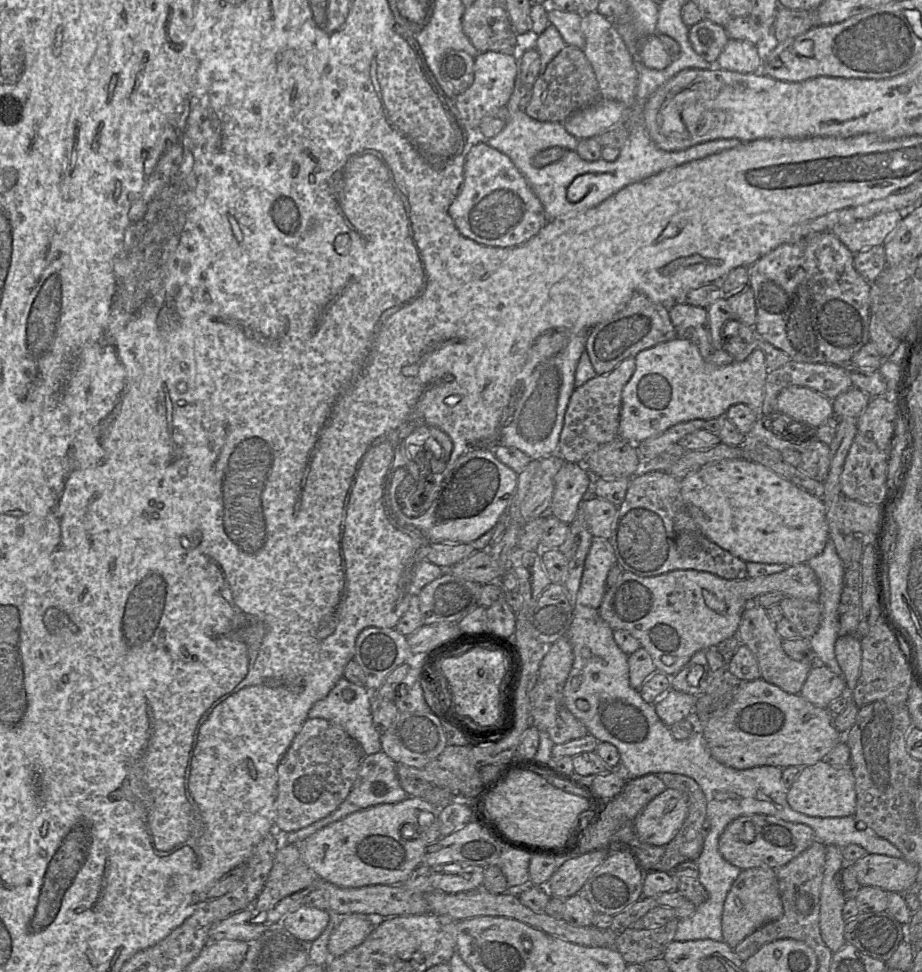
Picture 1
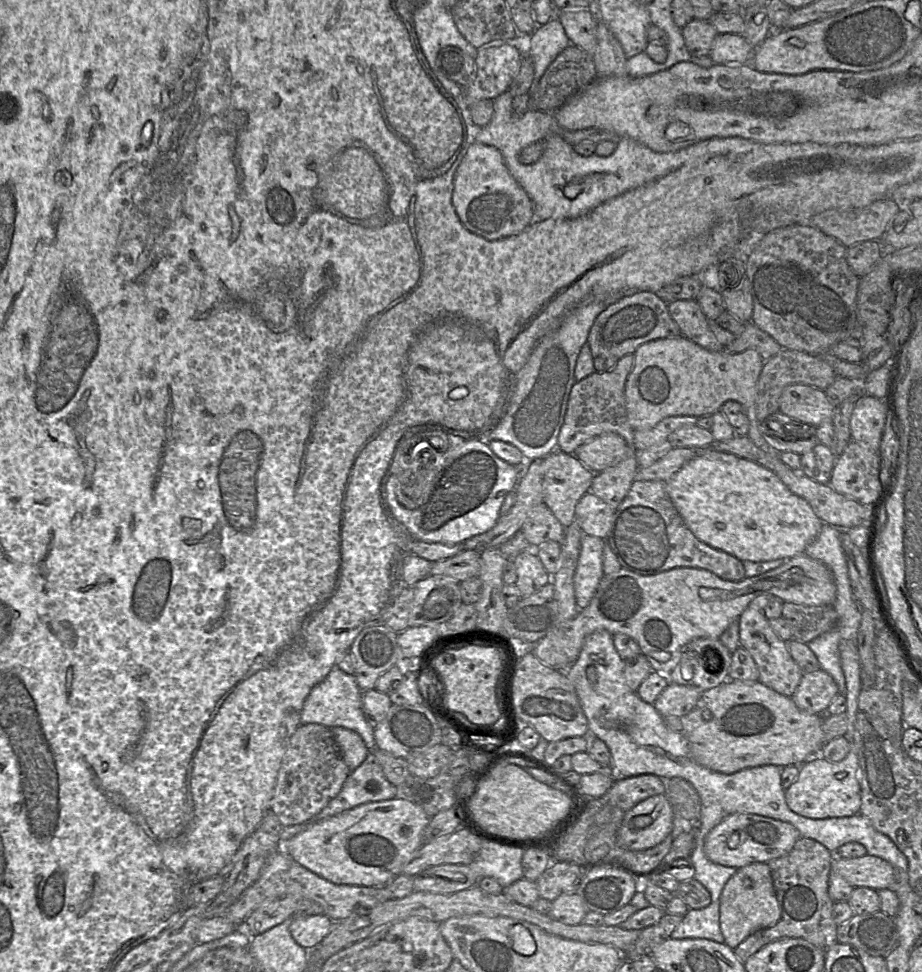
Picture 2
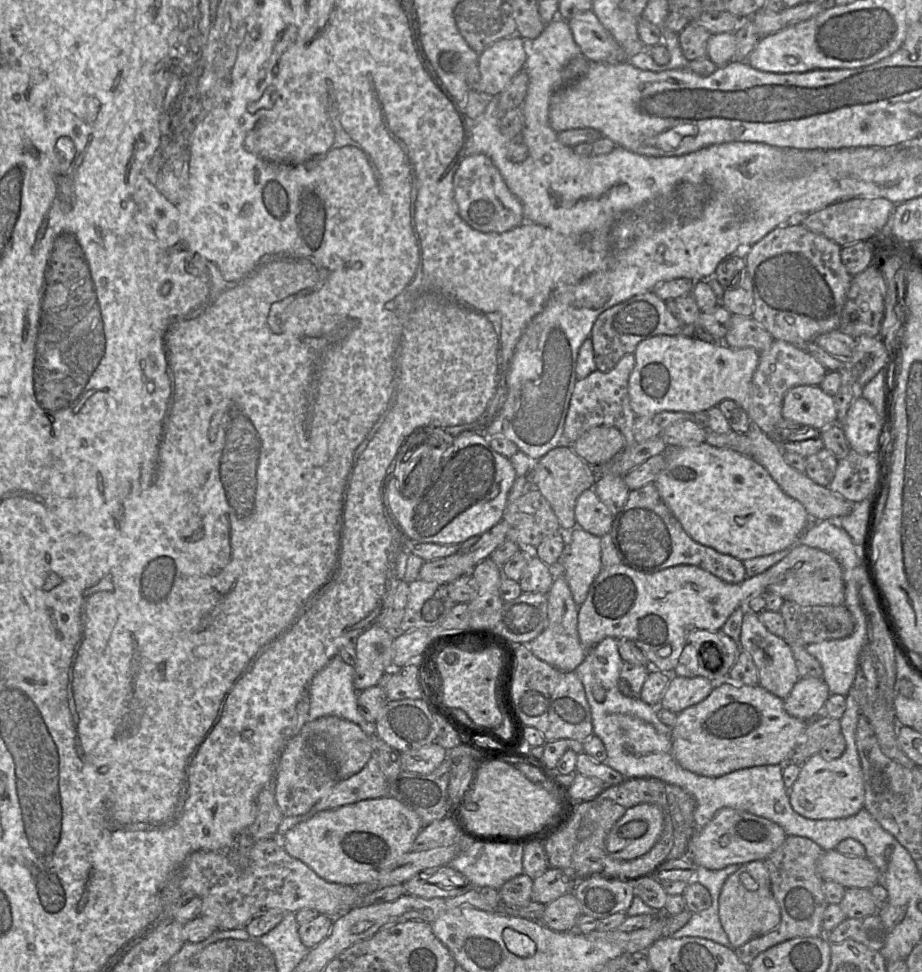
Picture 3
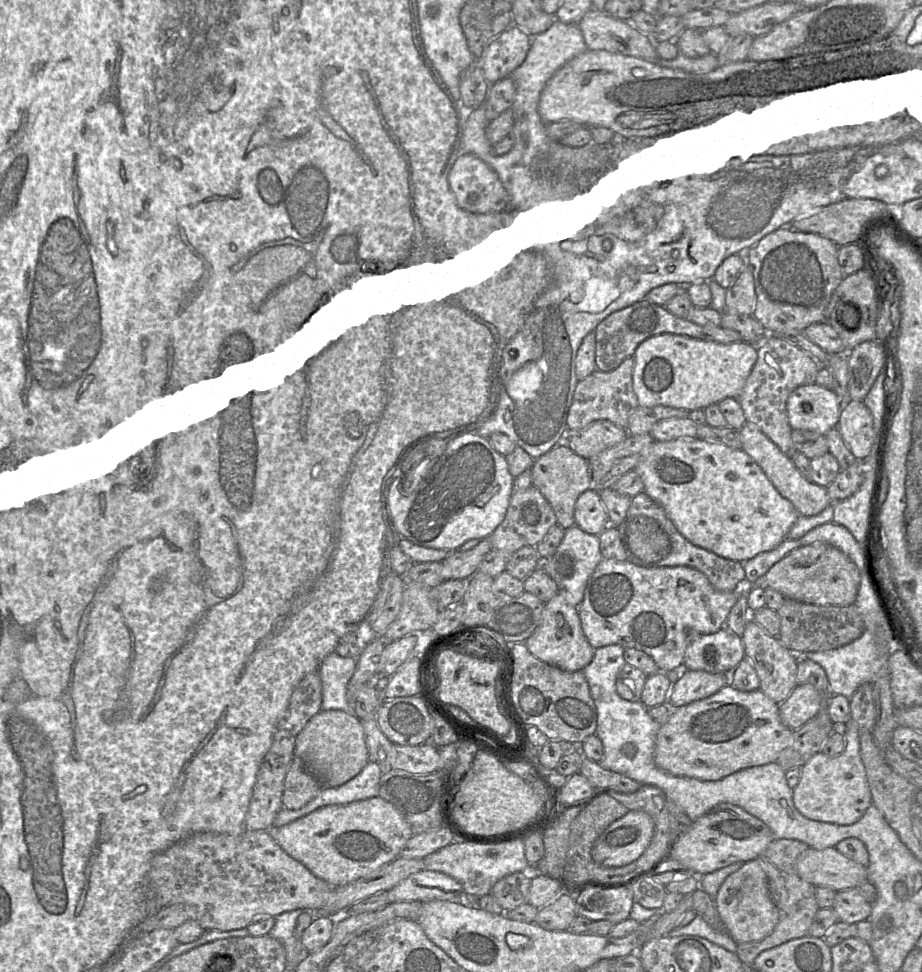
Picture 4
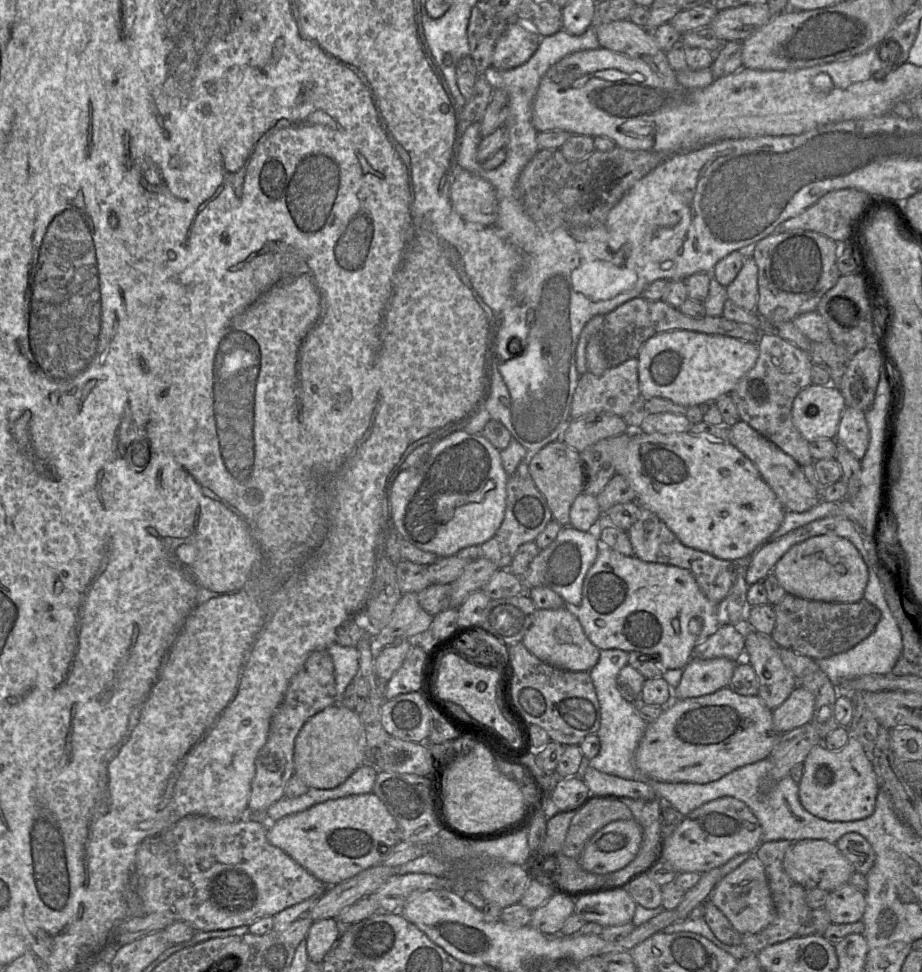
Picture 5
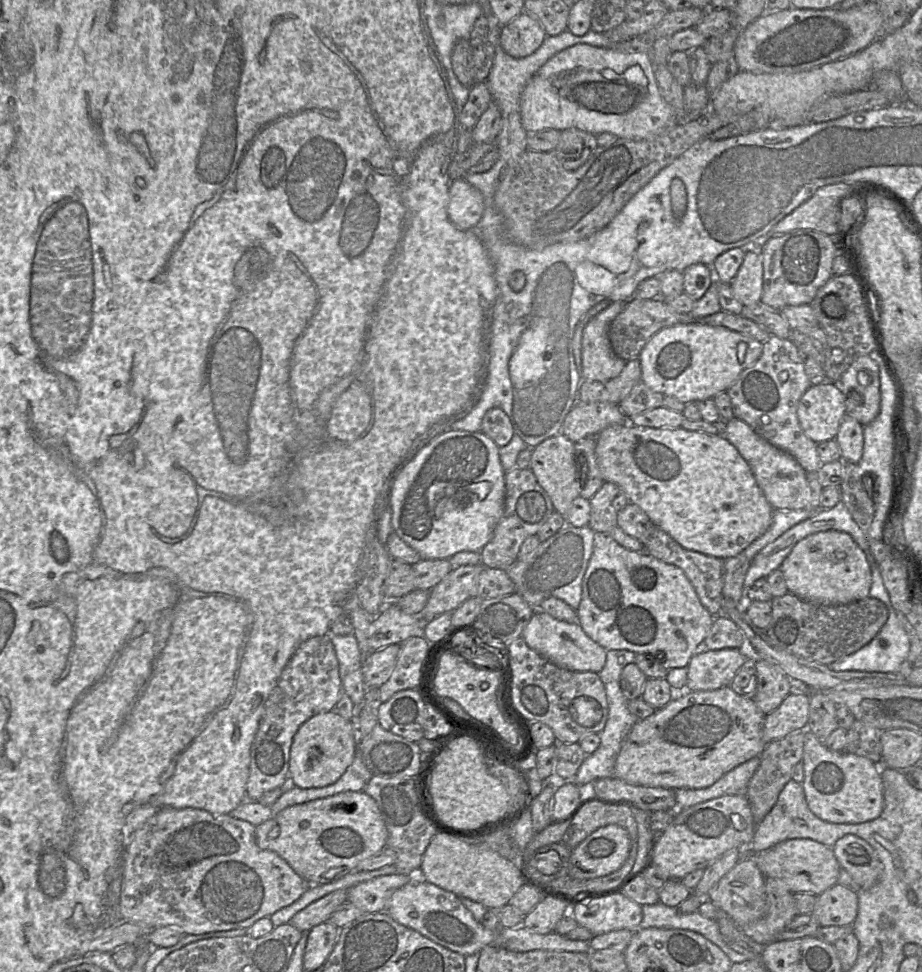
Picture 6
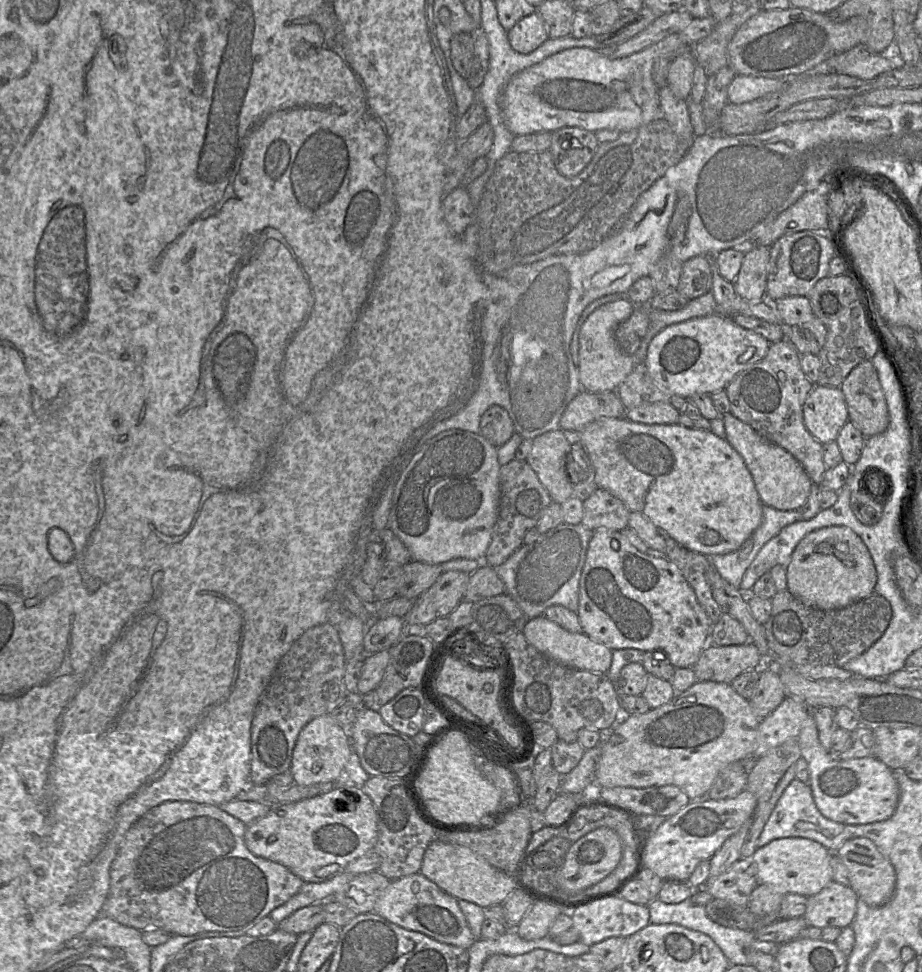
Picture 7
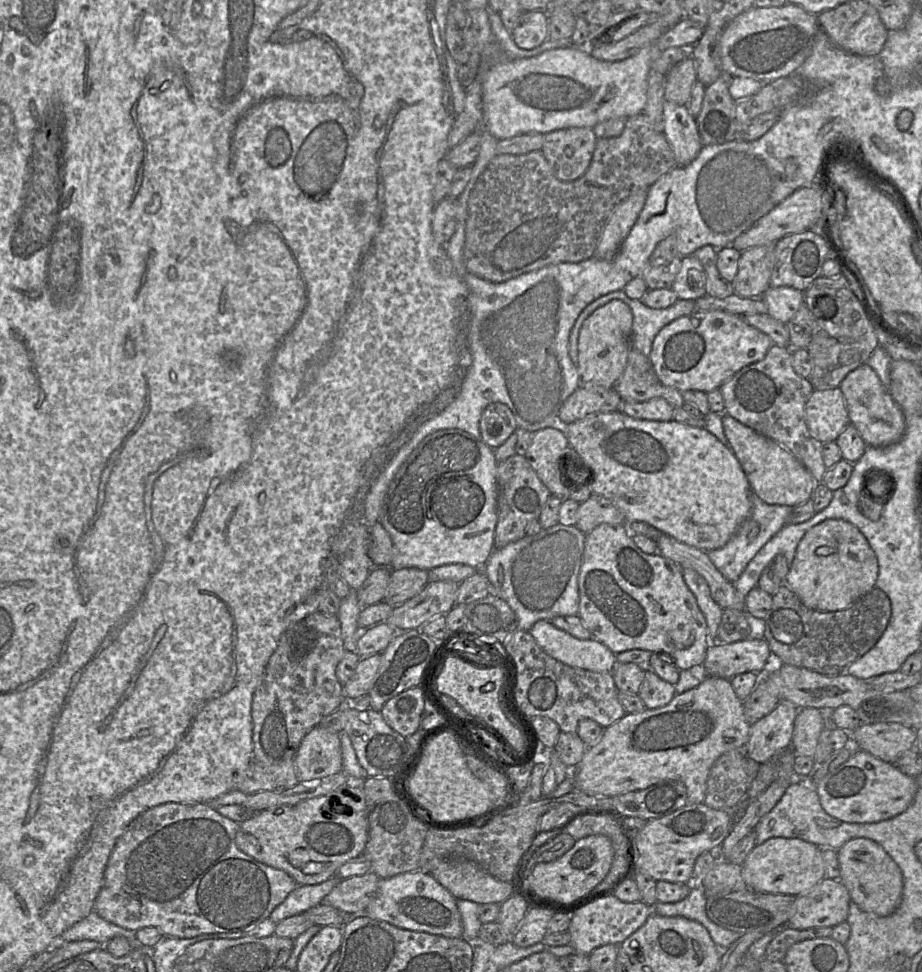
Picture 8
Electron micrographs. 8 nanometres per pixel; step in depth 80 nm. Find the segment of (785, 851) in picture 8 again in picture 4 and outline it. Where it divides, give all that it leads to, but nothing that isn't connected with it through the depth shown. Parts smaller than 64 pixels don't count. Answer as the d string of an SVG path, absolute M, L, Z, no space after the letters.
M809 847L799 855L796 870L813 886L836 892L857 888L867 880L867 867L841 854L836 847L822 850Z

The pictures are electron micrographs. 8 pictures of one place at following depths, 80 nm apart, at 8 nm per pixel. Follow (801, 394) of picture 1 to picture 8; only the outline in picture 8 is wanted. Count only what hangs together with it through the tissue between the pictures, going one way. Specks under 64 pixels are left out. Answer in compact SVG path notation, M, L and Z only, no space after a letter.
M839 387L815 389L805 406L805 420L811 435L821 443L836 442L843 429L850 424L844 395Z

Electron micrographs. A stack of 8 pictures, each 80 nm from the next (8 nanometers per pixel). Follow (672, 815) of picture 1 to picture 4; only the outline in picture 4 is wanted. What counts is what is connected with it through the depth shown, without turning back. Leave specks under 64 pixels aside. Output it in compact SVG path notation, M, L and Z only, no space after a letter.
M630 810L597 838L591 856L604 867L622 867L637 860L648 847L654 821L645 812Z

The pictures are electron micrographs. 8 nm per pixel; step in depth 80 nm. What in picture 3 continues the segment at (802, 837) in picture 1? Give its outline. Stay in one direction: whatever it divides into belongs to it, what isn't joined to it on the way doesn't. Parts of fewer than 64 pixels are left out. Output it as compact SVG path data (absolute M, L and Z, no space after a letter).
M722 808L705 827L693 835L688 851L682 857L689 858L695 866L719 870L732 864L764 861L786 838L784 830L766 818L732 808Z

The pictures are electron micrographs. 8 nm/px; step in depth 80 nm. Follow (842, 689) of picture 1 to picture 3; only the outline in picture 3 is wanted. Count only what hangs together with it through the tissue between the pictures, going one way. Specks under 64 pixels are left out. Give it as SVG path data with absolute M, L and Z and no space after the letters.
M800 678L788 697L784 709L792 717L801 721L811 721L820 714L831 696L828 685L819 678Z

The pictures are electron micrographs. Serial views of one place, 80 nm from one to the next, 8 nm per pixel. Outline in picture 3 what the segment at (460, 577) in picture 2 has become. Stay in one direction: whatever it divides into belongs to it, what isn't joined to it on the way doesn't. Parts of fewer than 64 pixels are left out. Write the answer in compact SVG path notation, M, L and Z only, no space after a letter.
M458 552L445 558L424 562L418 579L448 584L465 574L471 574L469 559L465 557L465 553Z

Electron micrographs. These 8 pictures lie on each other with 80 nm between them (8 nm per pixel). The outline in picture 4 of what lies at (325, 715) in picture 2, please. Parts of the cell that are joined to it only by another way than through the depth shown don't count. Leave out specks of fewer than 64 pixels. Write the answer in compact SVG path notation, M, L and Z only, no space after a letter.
M335 651L323 659L318 668L322 684L321 710L342 710L355 715L348 700L347 687L356 669L356 659L342 657Z

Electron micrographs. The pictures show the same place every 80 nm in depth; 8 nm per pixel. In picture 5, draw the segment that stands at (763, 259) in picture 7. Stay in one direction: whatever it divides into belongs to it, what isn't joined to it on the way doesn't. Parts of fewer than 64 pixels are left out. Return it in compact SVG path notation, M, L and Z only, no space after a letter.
M753 257L744 258L744 265L733 282L726 287L727 298L747 312L756 309L758 300L758 268Z

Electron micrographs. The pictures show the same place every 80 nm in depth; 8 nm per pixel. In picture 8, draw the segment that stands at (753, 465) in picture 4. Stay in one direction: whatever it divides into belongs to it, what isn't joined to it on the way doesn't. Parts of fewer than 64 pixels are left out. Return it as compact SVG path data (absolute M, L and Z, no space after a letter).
M618 410L610 413L593 413L581 420L565 425L565 435L570 447L575 450L583 464L591 471L590 487L592 494L598 494L608 499L623 513L626 523L644 522L680 543L703 551L711 551L723 547L751 514L752 490L739 460L730 447L724 445L705 428L692 427L676 420L651 421L635 419Z

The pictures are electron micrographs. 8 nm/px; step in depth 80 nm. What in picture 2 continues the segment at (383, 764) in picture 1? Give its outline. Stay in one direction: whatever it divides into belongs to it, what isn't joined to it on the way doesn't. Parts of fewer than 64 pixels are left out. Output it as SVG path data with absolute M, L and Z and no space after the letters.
M369 751L366 759L359 765L355 770L351 771L342 789L336 797L331 799L329 803L315 816L311 819L301 823L291 826L284 826L280 832L280 840L283 843L288 843L297 834L310 827L314 823L317 823L323 819L330 816L339 814L345 810L354 808L358 805L374 802L374 801L384 801L396 798L397 787L391 784L384 775L382 767L377 762L377 759L372 751Z

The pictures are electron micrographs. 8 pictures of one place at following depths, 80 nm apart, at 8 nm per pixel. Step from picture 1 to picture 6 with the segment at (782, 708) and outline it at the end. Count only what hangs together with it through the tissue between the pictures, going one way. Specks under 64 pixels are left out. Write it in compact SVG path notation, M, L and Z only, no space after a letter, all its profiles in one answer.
M729 686L710 691L678 692L666 706L634 724L622 742L614 777L637 786L673 790L707 788L735 767L760 756L767 746L763 740L765 716L753 699L738 695Z

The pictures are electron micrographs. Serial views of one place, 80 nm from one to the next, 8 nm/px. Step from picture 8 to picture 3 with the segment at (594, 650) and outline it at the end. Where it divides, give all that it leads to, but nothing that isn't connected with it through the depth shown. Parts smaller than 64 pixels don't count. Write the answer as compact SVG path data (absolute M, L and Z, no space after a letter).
M558 575L548 592L548 624L545 630L528 644L531 652L540 660L565 672L574 671L585 659L585 650L578 634L578 608L569 585L563 575Z

